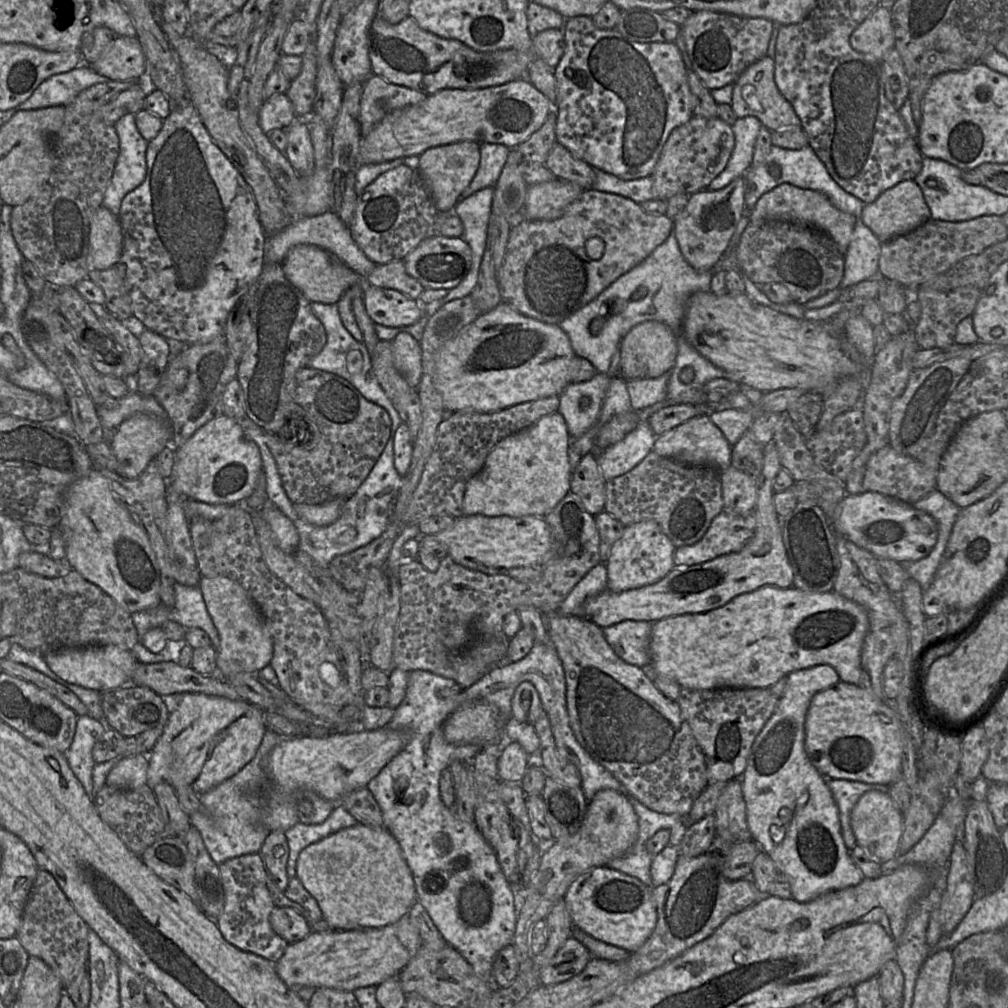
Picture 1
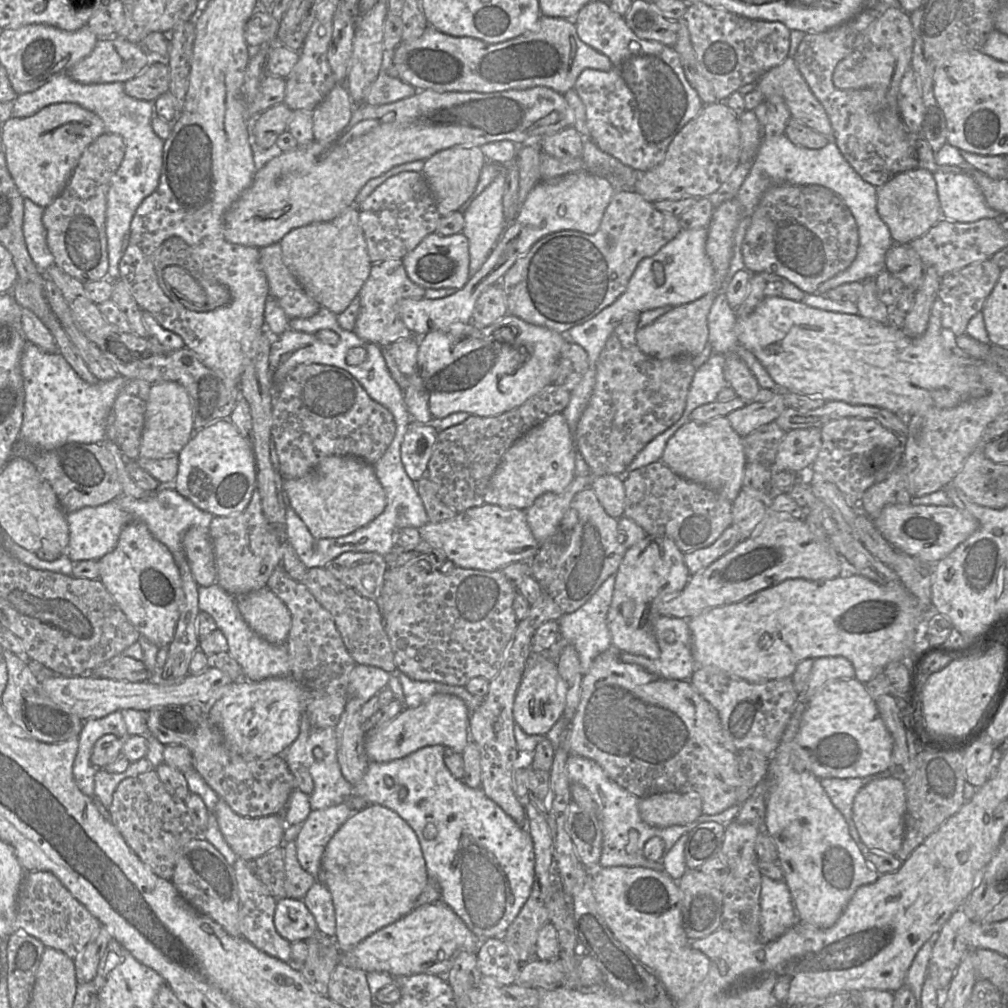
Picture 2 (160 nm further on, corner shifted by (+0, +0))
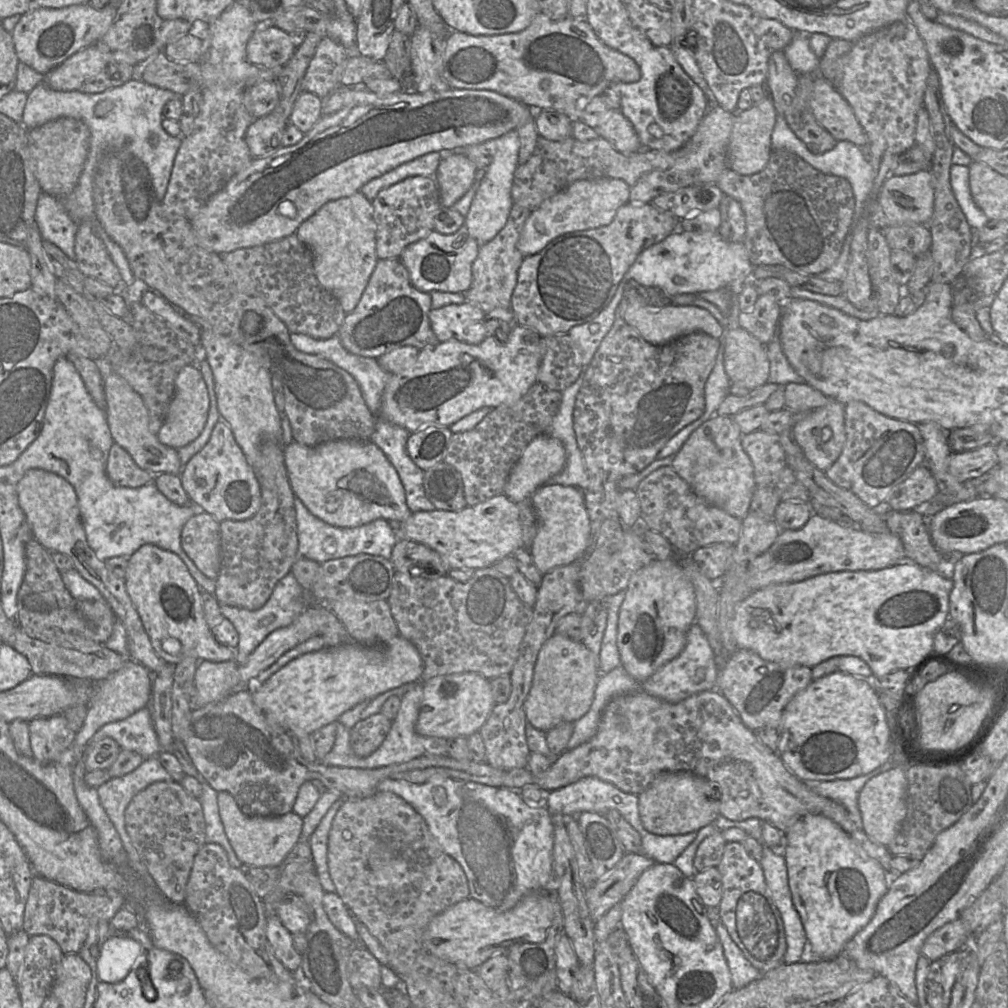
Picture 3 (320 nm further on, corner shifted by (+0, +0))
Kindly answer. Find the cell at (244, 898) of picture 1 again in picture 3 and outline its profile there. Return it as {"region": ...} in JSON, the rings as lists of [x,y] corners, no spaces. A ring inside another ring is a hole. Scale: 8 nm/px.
{"region":[[[275,915],[267,917],[266,936],[275,957],[289,971],[297,971],[301,966],[302,954],[294,948],[292,934]]]}

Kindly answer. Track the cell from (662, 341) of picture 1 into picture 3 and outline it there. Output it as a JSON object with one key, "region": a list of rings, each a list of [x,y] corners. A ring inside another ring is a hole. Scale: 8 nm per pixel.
{"region":[[[630,299],[624,318],[647,342],[654,345],[664,345],[693,332],[703,332],[716,339],[724,333],[724,328],[710,312],[691,305],[670,304],[657,308],[646,305],[643,299]]]}

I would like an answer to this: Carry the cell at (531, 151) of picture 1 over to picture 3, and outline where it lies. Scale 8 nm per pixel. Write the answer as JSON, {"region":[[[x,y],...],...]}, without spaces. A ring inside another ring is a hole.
{"region":[[[513,203],[504,227],[490,241],[479,248],[477,257],[472,264],[472,282],[465,292],[465,298],[486,314],[495,308],[510,308],[518,270],[524,259],[524,256],[517,248],[517,243],[531,212],[531,210]]]}

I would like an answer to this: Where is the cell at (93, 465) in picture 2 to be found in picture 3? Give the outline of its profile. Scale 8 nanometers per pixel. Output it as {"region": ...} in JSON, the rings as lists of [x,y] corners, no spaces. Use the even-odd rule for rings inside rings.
{"region":[[[116,443],[109,450],[106,474],[116,486],[128,488],[153,483],[154,478],[159,475],[141,469],[129,453]]]}

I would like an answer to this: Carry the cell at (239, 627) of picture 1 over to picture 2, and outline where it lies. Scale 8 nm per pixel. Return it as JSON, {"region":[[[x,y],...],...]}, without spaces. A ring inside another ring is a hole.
{"region":[[[260,590],[235,596],[237,608],[248,626],[271,644],[285,643],[291,628],[291,614],[271,590]]]}

